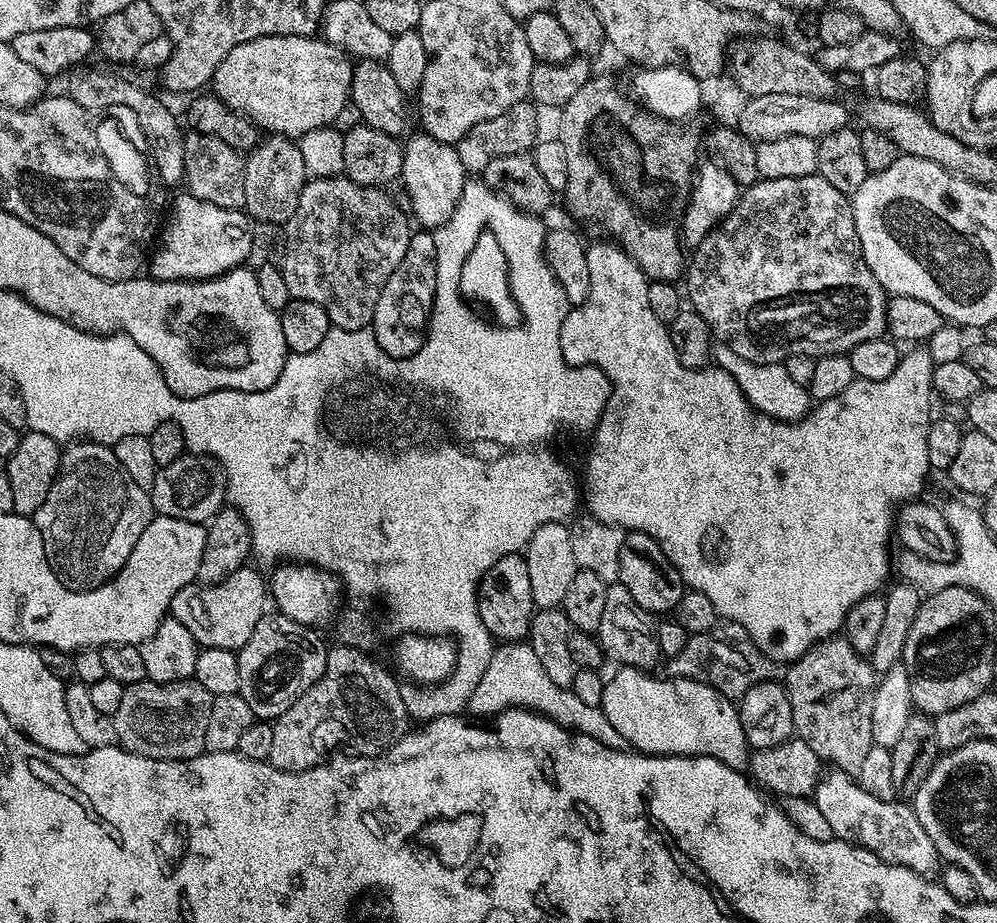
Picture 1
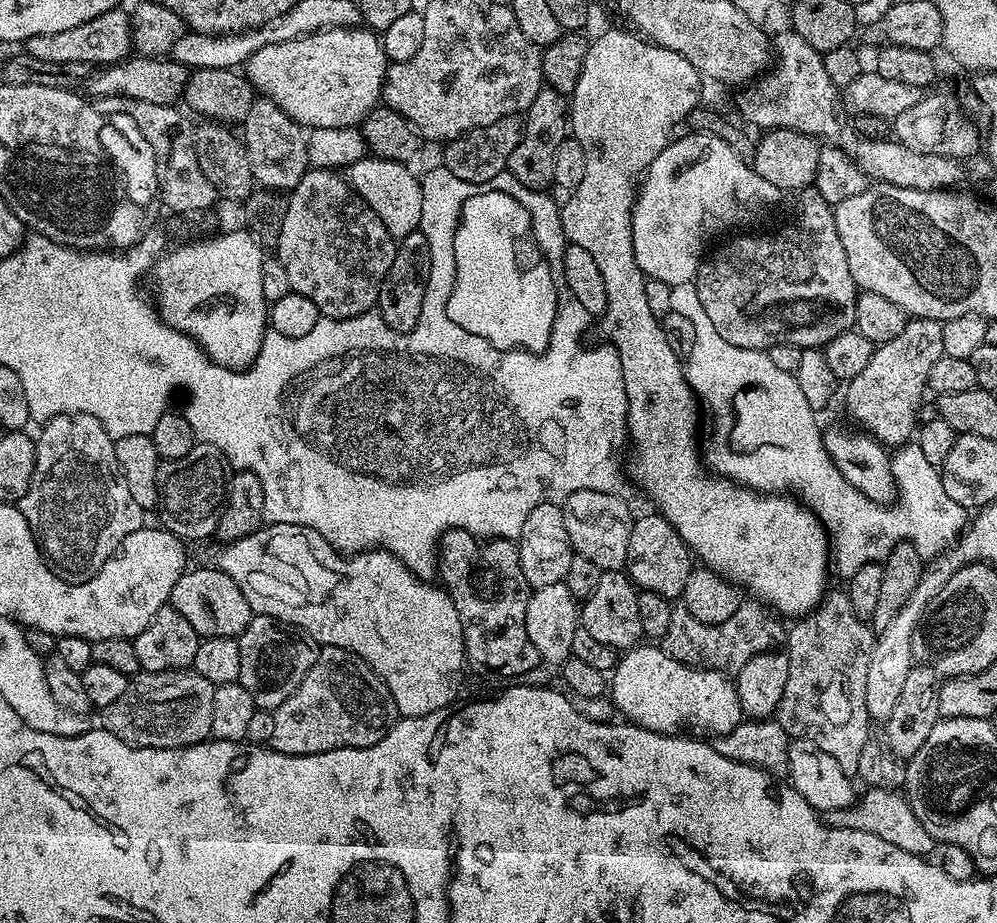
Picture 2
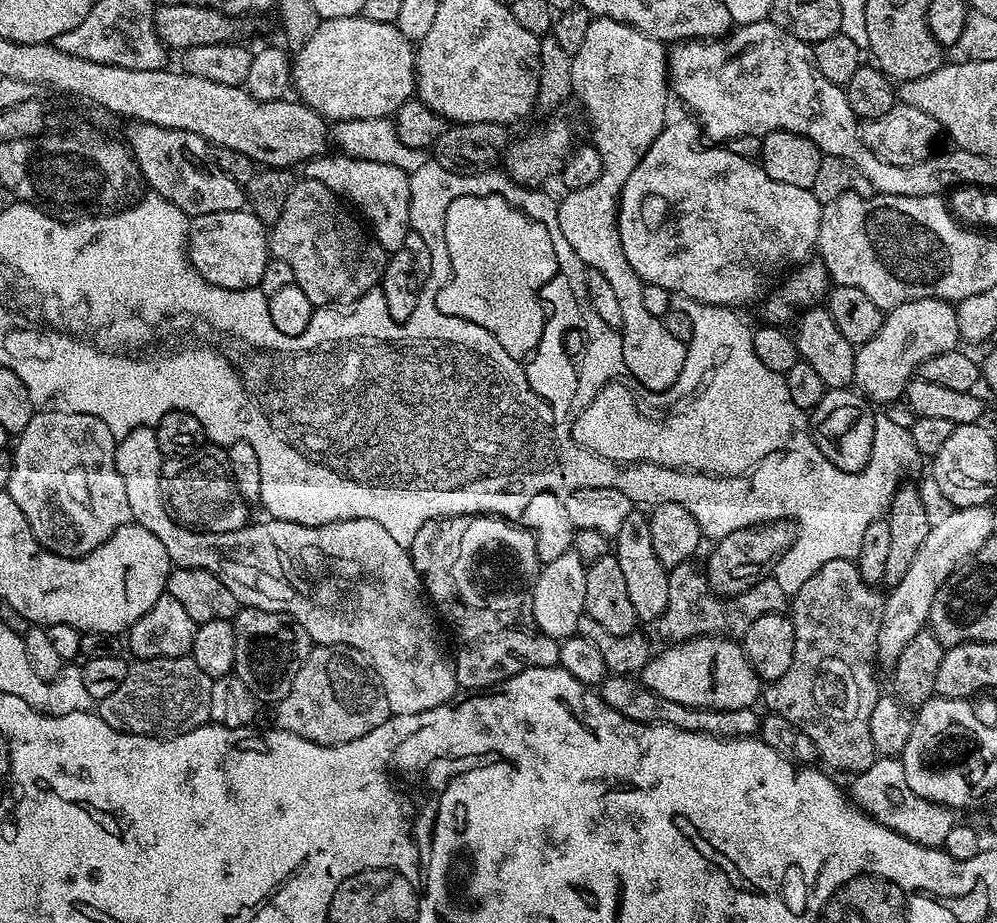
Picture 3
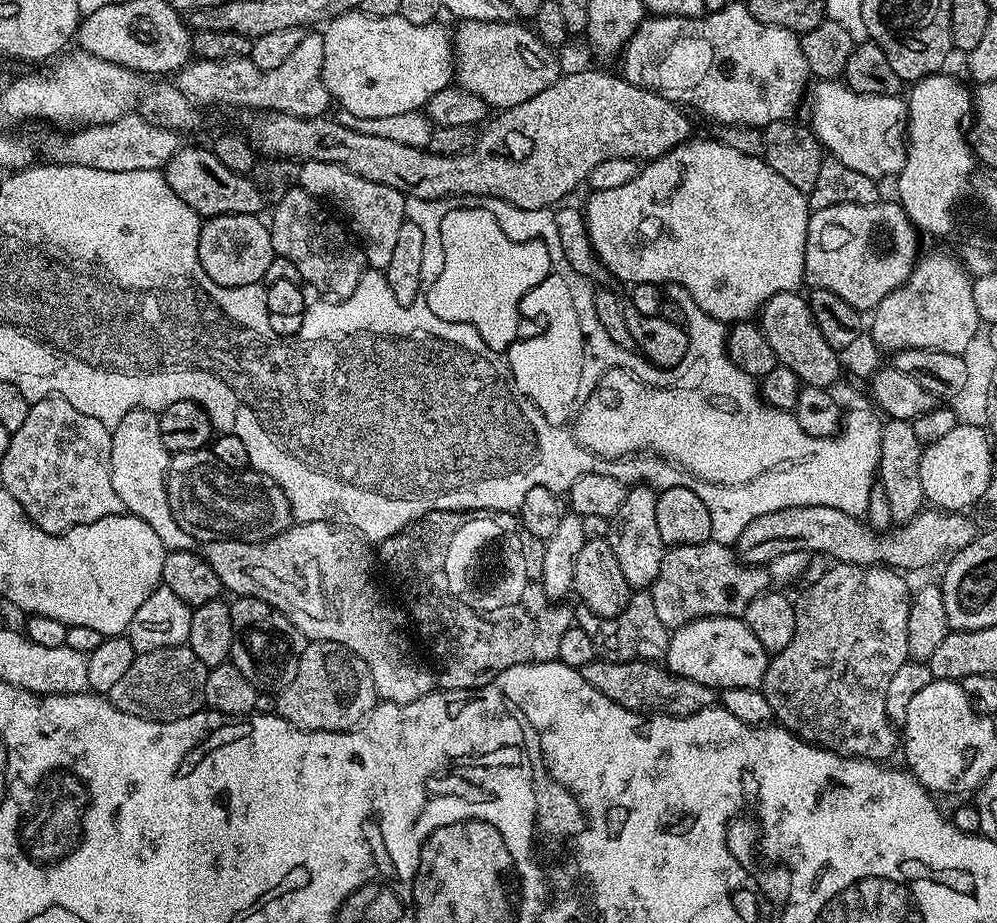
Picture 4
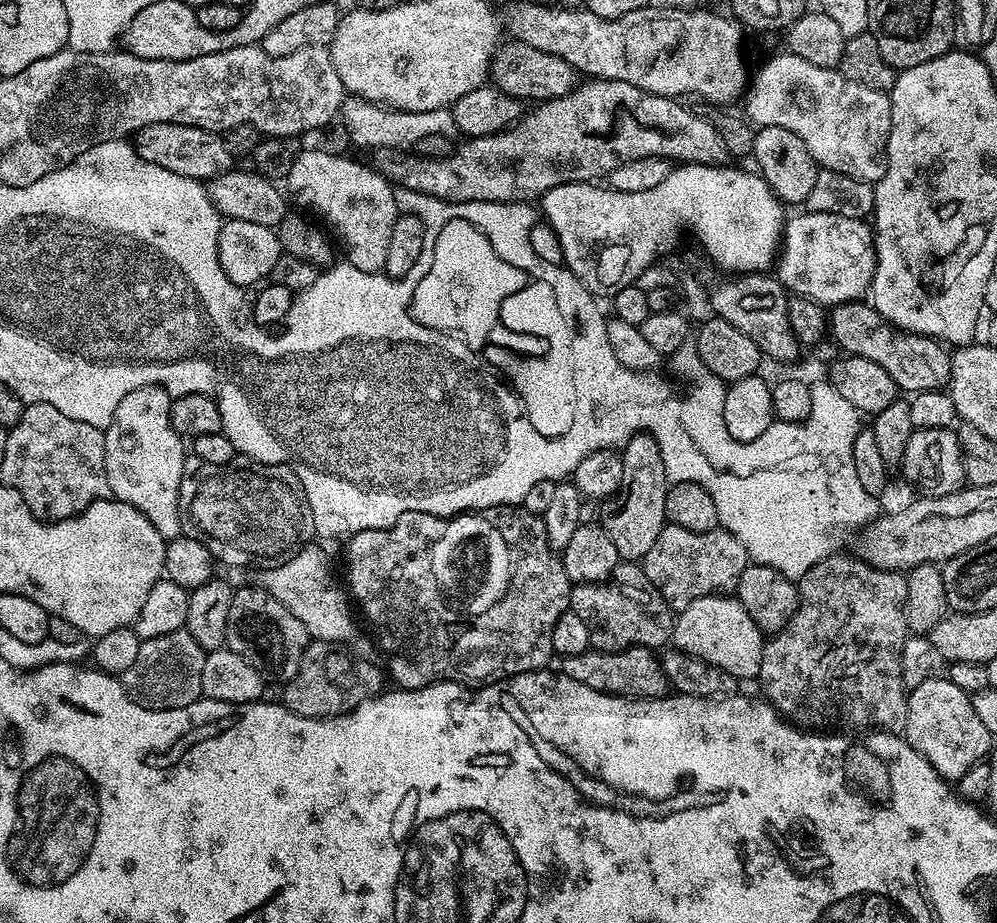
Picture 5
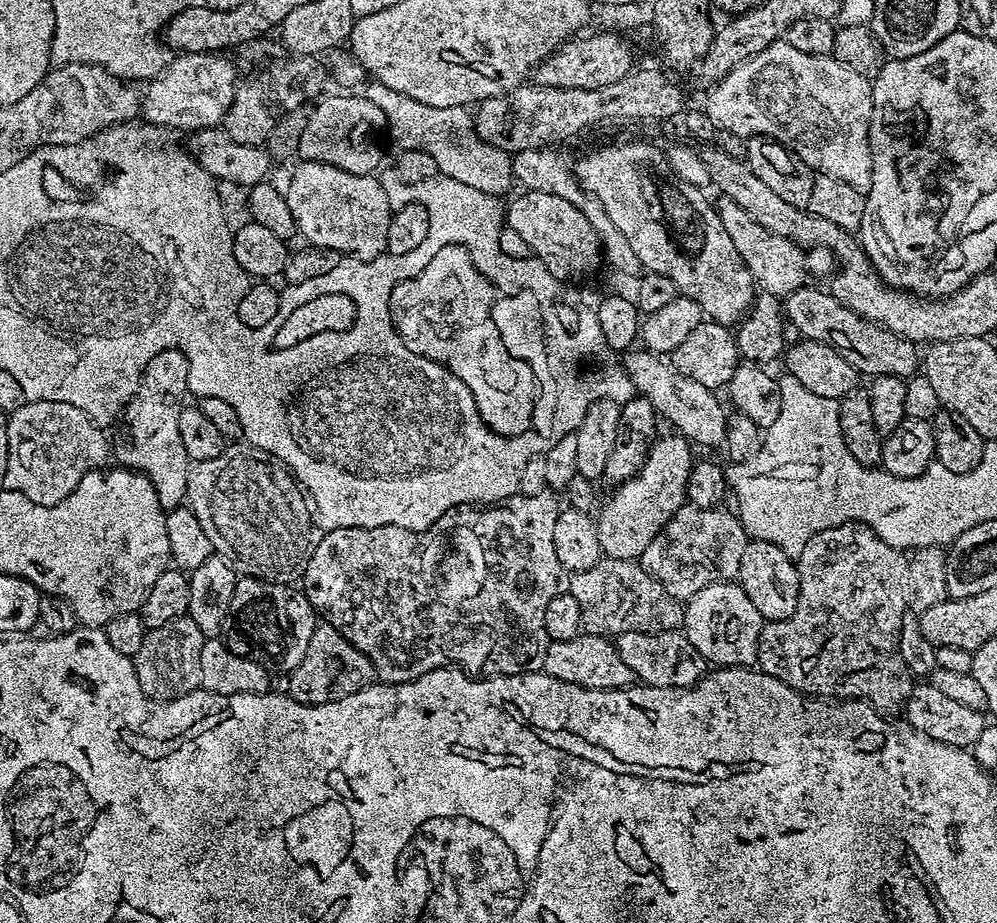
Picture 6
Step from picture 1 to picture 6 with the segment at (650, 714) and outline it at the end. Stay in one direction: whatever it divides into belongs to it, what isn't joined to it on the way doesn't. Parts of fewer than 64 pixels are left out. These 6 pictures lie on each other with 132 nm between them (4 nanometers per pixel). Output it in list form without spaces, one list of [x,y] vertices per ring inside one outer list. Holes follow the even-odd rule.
[[[725,582],[706,586],[686,601],[682,631],[690,638],[690,642],[694,642],[694,650],[698,650],[698,654],[702,654],[702,658],[707,660],[709,665],[722,668],[747,668],[756,664],[758,638],[765,623],[766,621],[758,614],[754,602],[746,598],[746,590],[742,590],[739,583]]]

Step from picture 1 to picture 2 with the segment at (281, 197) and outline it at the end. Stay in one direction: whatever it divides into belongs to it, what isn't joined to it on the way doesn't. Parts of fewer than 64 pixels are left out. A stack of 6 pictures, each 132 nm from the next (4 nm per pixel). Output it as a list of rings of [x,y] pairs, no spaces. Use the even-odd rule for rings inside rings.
[[[258,96],[240,124],[240,136],[247,146],[253,181],[263,189],[290,192],[309,169],[307,133],[272,99]]]

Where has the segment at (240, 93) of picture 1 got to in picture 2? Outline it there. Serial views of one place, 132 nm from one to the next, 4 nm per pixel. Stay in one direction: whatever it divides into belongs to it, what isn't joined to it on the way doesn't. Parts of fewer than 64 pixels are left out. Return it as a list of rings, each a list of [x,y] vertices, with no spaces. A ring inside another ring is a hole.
[[[353,26],[312,32],[290,42],[262,46],[262,50],[258,50],[249,58],[246,75],[253,89],[261,97],[272,99],[286,115],[305,129],[326,126],[354,128],[360,126],[373,108],[381,103],[384,71],[389,63],[381,37],[363,26]]]

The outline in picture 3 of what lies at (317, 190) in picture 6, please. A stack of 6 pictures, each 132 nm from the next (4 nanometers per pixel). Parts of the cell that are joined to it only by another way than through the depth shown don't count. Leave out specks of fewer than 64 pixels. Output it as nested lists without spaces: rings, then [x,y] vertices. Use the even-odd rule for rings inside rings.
[[[343,154],[332,155],[316,156],[313,160],[307,161],[302,168],[302,171],[304,171],[303,175],[307,179],[322,182],[322,186],[326,186],[330,191],[335,192],[337,196],[347,201],[366,221],[371,235],[383,246],[385,252],[390,254],[394,250],[398,250],[398,246],[402,246],[402,242],[406,242],[406,234],[414,224],[414,214],[410,210],[409,173],[398,170],[398,166],[386,166],[386,162],[370,162],[369,160],[345,156]]]

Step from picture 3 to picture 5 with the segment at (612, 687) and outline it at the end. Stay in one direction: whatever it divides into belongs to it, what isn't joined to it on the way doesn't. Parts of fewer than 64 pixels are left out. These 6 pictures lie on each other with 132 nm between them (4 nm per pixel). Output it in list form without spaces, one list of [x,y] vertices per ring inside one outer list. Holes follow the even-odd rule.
[[[627,648],[621,652],[597,652],[589,650],[582,654],[563,657],[563,675],[590,686],[590,690],[605,692],[611,696],[626,696],[638,700],[659,700],[669,695],[668,679],[662,670],[657,653],[651,648]]]

